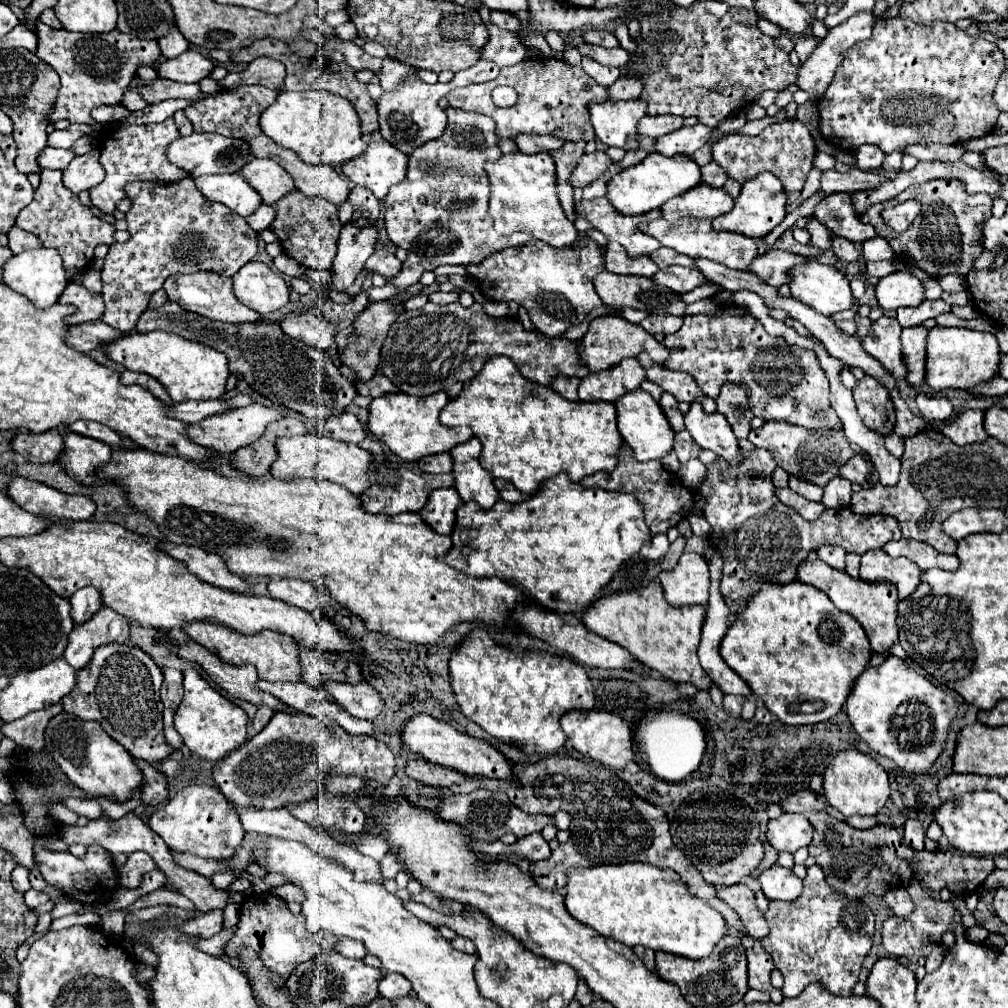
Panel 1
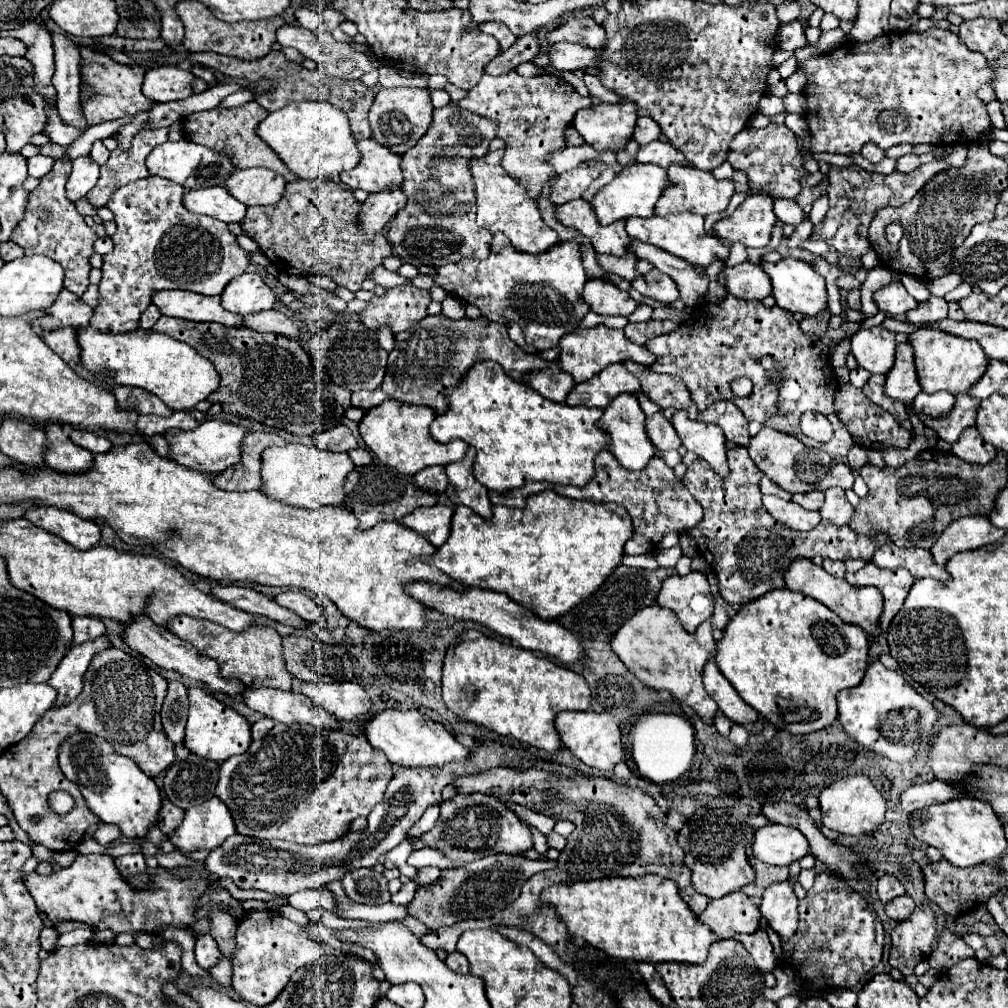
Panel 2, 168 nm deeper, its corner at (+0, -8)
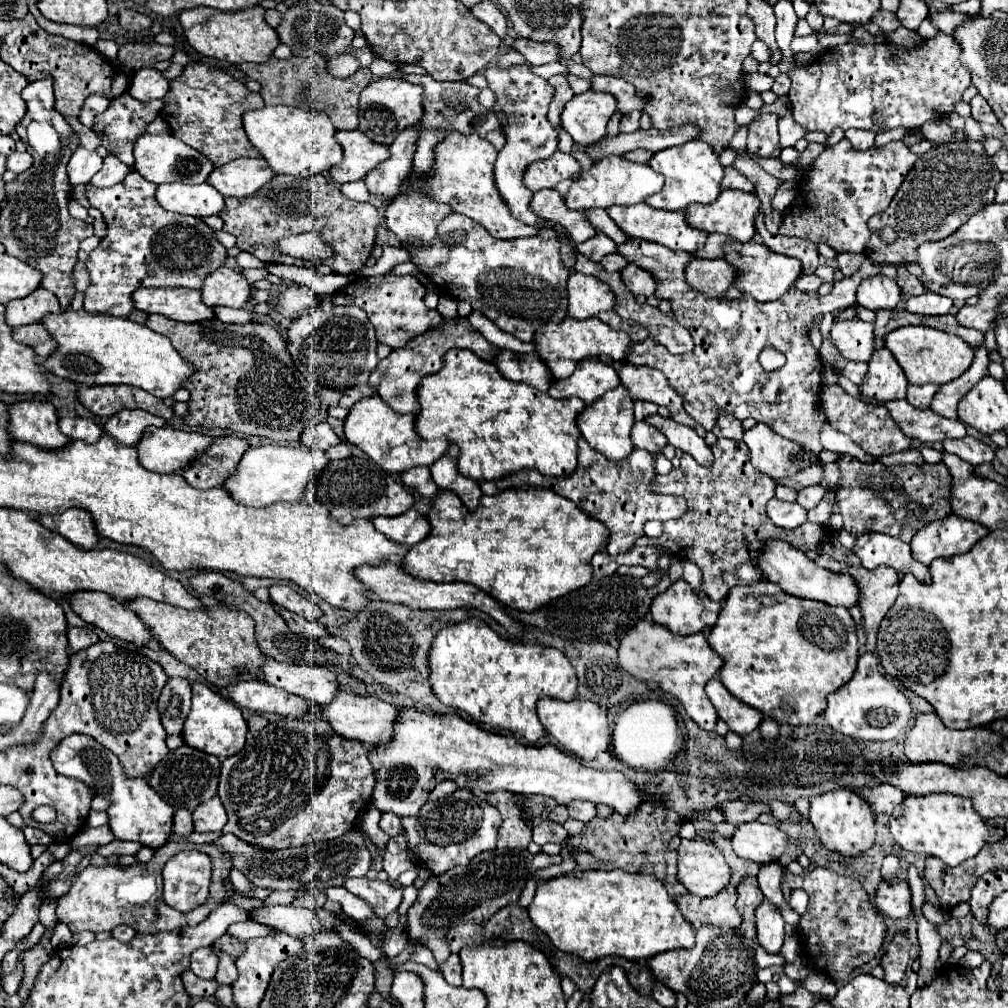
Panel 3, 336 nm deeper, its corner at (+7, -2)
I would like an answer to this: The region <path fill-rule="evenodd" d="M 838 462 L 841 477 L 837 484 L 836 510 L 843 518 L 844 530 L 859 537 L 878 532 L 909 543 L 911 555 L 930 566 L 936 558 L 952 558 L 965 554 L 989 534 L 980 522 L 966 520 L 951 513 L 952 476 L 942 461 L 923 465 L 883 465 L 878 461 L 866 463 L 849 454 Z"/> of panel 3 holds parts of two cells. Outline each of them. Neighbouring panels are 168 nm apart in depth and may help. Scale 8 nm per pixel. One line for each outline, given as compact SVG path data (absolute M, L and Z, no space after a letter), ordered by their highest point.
M849 454L842 457L838 461L841 477L837 484L836 510L843 518L842 528L855 536L878 532L911 543L918 530L951 515L952 476L942 461L923 465L883 465L876 460L866 463Z
M951 513L918 530L909 547L913 558L929 567L936 558L952 558L972 550L989 532L980 522Z

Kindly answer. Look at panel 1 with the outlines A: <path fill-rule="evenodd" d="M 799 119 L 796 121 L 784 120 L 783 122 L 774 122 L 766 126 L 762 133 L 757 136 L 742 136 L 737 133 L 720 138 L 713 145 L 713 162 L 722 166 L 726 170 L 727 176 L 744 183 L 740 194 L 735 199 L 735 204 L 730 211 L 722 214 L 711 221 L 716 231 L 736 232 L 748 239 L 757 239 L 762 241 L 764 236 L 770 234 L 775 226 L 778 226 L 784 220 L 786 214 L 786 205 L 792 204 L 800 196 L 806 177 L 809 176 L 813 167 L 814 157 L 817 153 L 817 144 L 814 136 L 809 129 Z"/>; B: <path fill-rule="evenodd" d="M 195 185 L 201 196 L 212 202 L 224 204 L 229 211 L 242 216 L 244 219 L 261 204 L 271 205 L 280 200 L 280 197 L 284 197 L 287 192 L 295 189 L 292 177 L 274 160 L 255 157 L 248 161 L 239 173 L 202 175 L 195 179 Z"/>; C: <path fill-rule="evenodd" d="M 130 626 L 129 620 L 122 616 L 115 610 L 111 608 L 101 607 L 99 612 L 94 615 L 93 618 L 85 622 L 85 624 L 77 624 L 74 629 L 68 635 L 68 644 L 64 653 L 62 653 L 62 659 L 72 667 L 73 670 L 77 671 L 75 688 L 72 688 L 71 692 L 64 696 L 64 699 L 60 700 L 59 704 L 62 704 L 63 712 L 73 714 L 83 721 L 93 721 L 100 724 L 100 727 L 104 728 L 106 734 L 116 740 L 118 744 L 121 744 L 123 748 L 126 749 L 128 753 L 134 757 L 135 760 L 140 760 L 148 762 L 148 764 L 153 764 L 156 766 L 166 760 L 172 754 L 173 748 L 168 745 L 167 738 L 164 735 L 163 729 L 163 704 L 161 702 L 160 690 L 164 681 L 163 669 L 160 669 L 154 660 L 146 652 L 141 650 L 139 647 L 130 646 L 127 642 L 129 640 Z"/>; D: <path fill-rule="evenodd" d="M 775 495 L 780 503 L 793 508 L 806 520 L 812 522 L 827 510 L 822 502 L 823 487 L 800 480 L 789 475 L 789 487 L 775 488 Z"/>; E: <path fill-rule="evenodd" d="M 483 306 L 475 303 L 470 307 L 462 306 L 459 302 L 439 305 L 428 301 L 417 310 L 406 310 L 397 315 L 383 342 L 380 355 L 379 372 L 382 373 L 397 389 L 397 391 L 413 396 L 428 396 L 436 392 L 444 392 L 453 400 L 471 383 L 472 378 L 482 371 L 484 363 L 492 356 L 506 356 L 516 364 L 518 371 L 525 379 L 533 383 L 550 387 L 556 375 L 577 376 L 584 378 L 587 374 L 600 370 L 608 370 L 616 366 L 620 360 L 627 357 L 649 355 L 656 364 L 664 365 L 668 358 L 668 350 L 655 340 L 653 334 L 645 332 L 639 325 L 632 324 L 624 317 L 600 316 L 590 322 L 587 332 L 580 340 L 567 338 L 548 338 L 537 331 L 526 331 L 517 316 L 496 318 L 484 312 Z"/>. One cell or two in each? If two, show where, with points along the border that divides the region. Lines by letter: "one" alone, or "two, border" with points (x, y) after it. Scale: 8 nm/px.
A: two, border (744, 183), (761, 171), (770, 171), (782, 184), (782, 191), (787, 203)
B: two, border (239, 173), (259, 195), (263, 203)
C: two, border (127, 642), (112, 641), (101, 644), (92, 653), (89, 662), (76, 670)
D: two, border (788, 487), (810, 500), (821, 501)
E: two, border (579, 340), (578, 357), (589, 372)

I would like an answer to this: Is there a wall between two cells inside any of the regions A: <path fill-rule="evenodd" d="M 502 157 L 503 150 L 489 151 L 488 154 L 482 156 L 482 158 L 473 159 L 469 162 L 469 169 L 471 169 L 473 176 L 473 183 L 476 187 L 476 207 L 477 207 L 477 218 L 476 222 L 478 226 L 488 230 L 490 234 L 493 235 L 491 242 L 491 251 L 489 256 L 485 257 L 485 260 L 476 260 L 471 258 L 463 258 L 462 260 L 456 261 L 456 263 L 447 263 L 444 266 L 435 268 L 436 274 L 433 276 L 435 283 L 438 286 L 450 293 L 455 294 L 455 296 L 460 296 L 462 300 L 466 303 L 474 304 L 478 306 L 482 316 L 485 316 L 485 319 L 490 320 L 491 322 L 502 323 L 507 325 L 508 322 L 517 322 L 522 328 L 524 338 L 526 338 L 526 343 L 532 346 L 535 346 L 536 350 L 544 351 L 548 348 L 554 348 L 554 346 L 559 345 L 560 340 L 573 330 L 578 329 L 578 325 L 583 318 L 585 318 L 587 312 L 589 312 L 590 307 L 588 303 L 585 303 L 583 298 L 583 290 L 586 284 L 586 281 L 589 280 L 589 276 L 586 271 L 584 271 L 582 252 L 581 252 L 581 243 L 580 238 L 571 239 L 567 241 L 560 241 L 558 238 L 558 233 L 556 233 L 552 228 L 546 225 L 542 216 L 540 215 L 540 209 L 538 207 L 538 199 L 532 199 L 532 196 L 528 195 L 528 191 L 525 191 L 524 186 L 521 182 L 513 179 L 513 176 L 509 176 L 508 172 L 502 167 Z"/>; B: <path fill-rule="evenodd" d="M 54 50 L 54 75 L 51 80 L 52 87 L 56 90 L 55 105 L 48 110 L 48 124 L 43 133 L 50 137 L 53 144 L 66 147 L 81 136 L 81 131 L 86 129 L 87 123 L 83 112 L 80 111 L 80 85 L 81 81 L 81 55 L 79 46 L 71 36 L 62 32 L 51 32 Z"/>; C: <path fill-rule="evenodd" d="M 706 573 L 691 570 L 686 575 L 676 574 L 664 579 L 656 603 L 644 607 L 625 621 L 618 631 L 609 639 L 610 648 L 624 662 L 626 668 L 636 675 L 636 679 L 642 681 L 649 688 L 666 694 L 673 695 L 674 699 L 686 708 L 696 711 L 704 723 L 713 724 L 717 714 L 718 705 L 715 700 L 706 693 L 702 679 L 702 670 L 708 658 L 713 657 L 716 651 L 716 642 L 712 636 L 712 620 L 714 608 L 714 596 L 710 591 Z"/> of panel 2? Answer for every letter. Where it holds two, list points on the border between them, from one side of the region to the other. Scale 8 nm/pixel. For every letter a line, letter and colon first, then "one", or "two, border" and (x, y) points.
A: two, border (493, 235), (500, 232), (516, 248), (532, 253), (545, 251), (559, 241)
B: two, border (54, 105), (63, 122), (78, 127), (81, 130)
C: two, border (656, 603), (671, 609), (681, 626), (687, 631), (693, 632), (707, 617), (712, 617)

